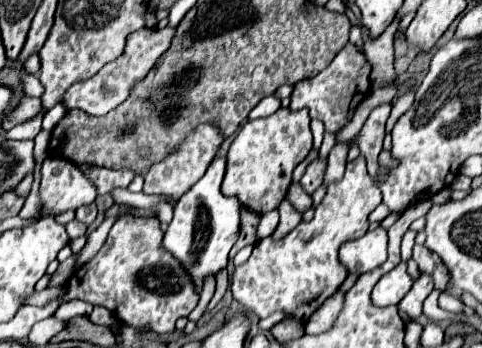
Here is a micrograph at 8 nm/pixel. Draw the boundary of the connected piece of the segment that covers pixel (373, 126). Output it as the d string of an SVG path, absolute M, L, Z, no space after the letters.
M381 104L381 106L377 106L377 108L369 114L369 118L367 118L367 122L363 124L363 128L359 130L359 134L357 134L353 140L347 142L349 146L351 146L351 144L357 144L357 146L359 146L361 154L365 156L368 173L373 179L379 178L379 176L385 178L385 170L387 170L377 164L377 156L379 156L379 152L381 152L381 148L383 148L385 122L387 122L387 118L389 118L389 112L391 112L391 104Z

